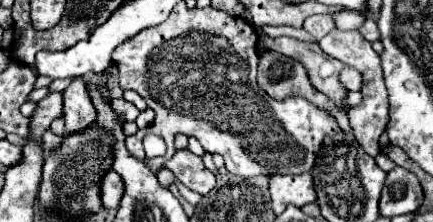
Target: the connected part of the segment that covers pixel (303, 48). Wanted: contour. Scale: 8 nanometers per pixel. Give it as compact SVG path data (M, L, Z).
M262 35L261 39L269 49L277 53L281 51L283 55L297 59L307 69L313 87L317 87L323 95L327 95L341 111L349 113L349 105L345 103L349 91L339 81L339 73L343 71L345 63L323 53L317 43L305 43L285 36L270 38Z

